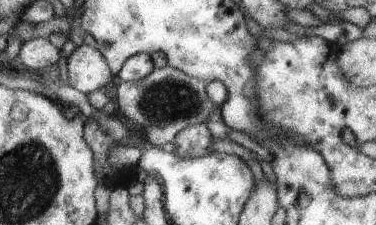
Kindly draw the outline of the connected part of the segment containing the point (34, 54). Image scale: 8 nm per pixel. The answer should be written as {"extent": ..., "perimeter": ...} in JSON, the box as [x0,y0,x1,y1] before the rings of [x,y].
{"extent":[17,38,60,74],"perimeter":[[[34,38],[22,43],[17,60],[29,74],[39,74],[60,59],[60,50],[48,38]]]}

